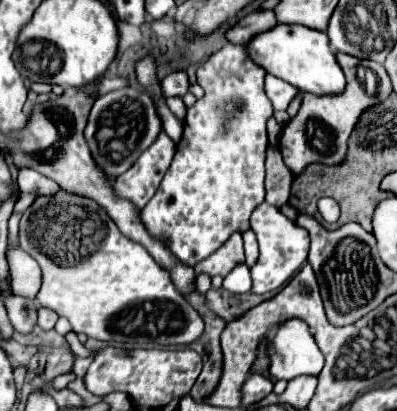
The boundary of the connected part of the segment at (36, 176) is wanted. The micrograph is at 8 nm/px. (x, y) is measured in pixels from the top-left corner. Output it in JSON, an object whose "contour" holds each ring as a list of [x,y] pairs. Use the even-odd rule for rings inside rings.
{"contour":[[[19,168],[17,184],[19,184],[21,192],[29,192],[29,194],[37,194],[37,196],[49,196],[49,194],[61,192],[57,182],[45,178],[43,174],[39,174],[37,170],[31,170],[31,168]]]}

